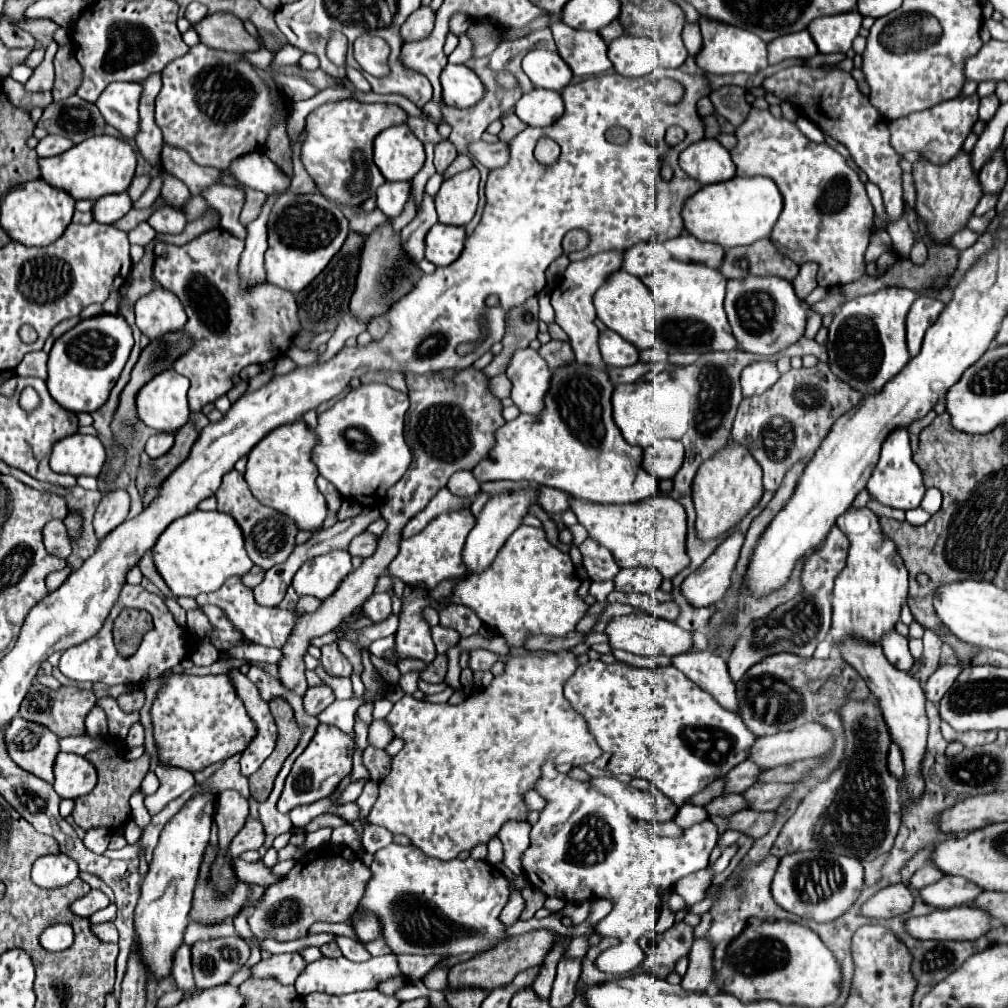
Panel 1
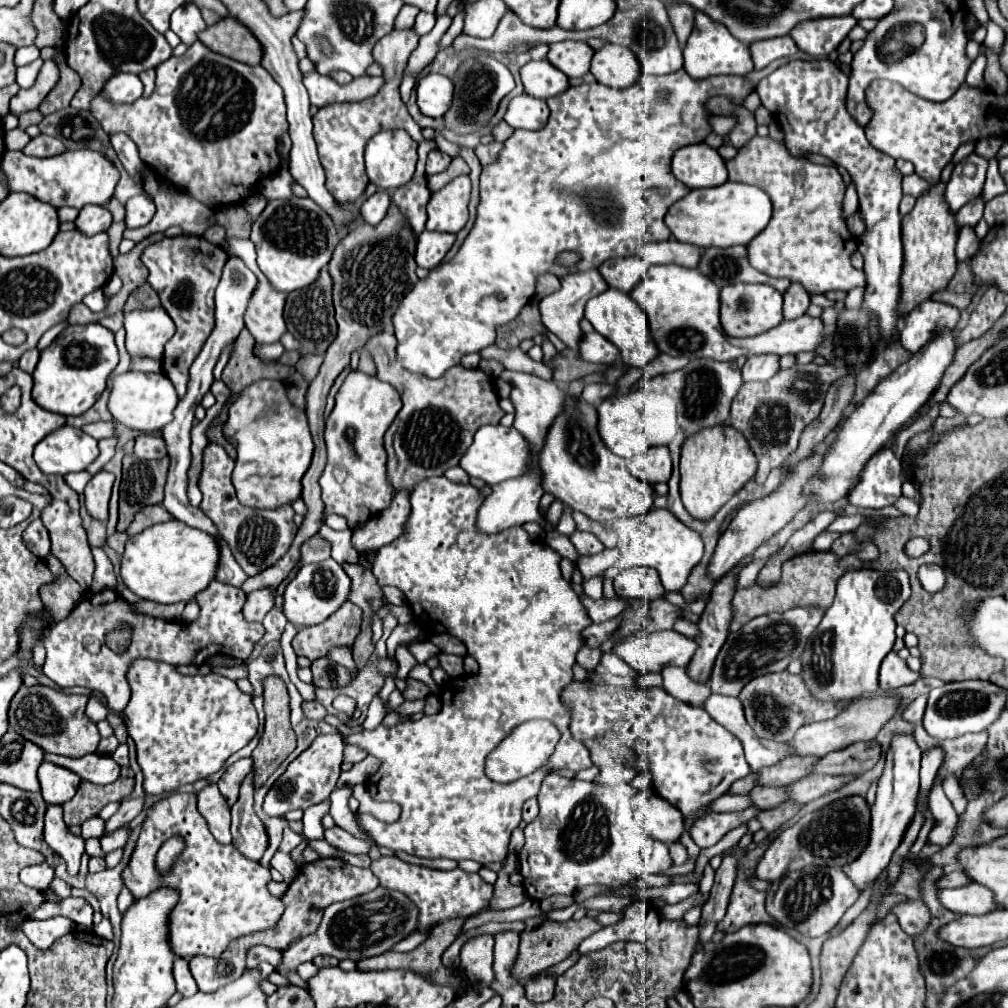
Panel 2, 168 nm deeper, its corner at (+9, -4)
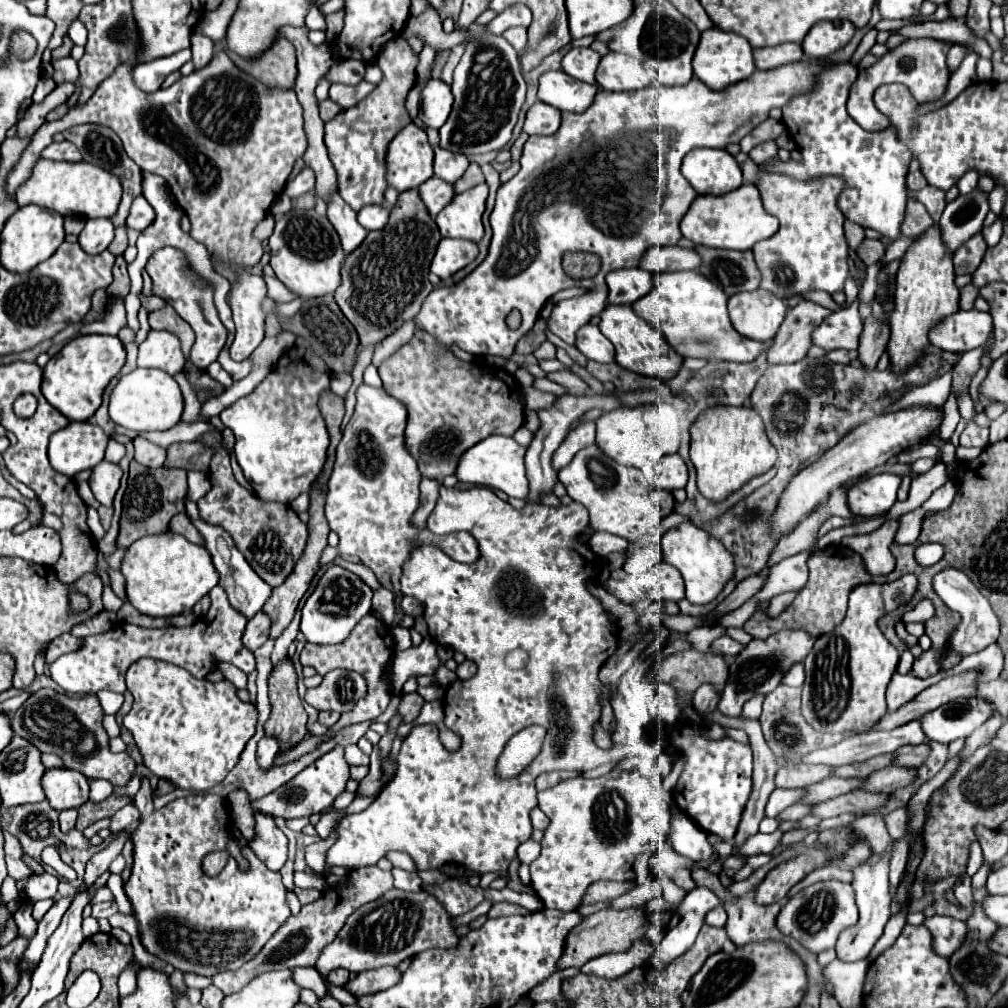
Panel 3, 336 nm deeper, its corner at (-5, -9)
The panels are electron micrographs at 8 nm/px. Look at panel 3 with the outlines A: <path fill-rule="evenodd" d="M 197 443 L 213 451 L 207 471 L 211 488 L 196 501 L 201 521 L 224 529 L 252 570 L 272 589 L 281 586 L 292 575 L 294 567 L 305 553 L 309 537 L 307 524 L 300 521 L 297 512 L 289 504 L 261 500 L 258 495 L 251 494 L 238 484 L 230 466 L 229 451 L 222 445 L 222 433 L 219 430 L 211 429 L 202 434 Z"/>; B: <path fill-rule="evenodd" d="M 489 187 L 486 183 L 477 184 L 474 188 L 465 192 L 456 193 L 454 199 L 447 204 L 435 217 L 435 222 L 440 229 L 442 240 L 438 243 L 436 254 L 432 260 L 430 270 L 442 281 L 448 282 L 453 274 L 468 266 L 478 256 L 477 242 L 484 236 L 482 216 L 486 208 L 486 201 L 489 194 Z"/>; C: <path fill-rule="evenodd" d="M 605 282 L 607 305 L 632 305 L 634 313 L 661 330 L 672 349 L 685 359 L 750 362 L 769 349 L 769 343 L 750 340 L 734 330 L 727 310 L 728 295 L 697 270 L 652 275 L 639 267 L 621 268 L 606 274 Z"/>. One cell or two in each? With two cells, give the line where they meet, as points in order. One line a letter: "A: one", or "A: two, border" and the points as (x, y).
A: one
B: two, border (442, 237), (470, 239), (475, 243)
C: two, border (653, 275), (651, 290), (630, 304)

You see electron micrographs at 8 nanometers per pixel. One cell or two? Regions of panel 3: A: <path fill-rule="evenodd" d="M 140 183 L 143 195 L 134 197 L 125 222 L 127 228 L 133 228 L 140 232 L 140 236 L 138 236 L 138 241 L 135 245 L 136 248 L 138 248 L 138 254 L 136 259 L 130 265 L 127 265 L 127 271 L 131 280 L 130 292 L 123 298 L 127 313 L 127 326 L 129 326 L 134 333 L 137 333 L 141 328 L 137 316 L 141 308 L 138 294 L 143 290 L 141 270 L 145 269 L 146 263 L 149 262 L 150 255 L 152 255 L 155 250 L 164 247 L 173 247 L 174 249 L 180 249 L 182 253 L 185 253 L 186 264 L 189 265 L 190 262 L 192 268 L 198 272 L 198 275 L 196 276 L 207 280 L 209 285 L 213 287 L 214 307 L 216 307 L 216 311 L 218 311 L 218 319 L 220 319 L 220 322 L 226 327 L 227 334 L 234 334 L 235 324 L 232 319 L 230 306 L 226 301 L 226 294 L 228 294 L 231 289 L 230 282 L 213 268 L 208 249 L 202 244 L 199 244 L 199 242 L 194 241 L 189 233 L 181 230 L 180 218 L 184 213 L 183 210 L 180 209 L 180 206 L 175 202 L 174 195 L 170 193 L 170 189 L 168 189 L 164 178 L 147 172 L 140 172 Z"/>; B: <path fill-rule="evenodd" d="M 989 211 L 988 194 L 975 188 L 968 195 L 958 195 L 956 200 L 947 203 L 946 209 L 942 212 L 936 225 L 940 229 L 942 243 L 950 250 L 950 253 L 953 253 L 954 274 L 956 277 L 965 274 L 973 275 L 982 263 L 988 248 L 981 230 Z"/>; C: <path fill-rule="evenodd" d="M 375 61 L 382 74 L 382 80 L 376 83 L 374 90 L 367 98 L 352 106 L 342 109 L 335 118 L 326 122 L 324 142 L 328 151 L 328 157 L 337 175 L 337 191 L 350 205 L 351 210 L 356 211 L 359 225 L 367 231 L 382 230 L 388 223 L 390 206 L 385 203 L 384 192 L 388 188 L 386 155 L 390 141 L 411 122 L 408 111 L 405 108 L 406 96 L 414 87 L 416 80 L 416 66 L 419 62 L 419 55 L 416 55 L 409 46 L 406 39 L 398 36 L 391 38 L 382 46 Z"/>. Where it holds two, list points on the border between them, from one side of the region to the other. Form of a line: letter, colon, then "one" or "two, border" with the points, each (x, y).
A: two, border (143, 195), (154, 212), (154, 219), (140, 232)
B: two, border (980, 233), (978, 232), (970, 237), (954, 253)
C: two, border (384, 204), (364, 205), (357, 213)

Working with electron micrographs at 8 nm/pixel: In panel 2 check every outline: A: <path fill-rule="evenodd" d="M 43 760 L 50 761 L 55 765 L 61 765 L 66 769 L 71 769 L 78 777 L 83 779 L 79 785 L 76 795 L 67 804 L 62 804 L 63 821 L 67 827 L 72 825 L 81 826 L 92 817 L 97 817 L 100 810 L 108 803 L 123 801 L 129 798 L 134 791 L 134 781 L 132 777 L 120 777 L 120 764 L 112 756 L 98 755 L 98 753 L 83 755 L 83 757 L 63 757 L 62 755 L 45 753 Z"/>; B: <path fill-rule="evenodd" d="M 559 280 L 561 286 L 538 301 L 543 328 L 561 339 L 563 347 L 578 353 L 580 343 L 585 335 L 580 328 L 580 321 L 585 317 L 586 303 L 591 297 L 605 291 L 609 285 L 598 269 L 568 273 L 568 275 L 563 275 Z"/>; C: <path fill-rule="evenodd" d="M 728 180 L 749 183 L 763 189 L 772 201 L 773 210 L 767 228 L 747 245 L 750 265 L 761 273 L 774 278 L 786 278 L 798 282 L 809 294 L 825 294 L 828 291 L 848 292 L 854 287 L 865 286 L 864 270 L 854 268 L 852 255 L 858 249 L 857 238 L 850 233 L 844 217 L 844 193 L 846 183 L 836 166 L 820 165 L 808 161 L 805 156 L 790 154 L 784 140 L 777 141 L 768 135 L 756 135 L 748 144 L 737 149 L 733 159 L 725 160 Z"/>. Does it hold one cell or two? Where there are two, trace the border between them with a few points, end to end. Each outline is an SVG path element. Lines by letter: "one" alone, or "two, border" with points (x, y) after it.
A: two, border (119, 776), (117, 779), (106, 784), (96, 784), (89, 780), (83, 780)
B: one
C: one

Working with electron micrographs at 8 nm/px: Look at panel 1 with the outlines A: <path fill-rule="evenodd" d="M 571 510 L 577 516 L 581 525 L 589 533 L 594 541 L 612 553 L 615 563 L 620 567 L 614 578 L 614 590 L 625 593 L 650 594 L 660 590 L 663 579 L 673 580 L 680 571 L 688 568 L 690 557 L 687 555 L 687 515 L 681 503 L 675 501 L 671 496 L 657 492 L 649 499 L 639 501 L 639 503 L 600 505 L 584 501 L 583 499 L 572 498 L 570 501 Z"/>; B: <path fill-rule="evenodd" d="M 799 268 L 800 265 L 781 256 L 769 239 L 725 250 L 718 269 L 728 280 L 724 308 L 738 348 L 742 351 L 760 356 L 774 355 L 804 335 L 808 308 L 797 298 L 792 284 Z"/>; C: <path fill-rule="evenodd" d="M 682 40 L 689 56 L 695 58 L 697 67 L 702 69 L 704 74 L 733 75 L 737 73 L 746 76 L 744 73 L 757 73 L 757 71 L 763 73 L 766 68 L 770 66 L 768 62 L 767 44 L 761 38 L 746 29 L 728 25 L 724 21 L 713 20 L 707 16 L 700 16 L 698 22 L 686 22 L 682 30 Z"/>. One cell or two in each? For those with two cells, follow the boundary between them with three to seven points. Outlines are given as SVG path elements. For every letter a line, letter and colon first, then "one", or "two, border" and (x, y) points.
A: two, border (620, 568), (651, 566), (656, 568), (664, 577)
B: two, border (728, 280), (755, 274), (779, 276), (791, 282)
C: two, border (698, 21), (701, 47), (695, 57)

